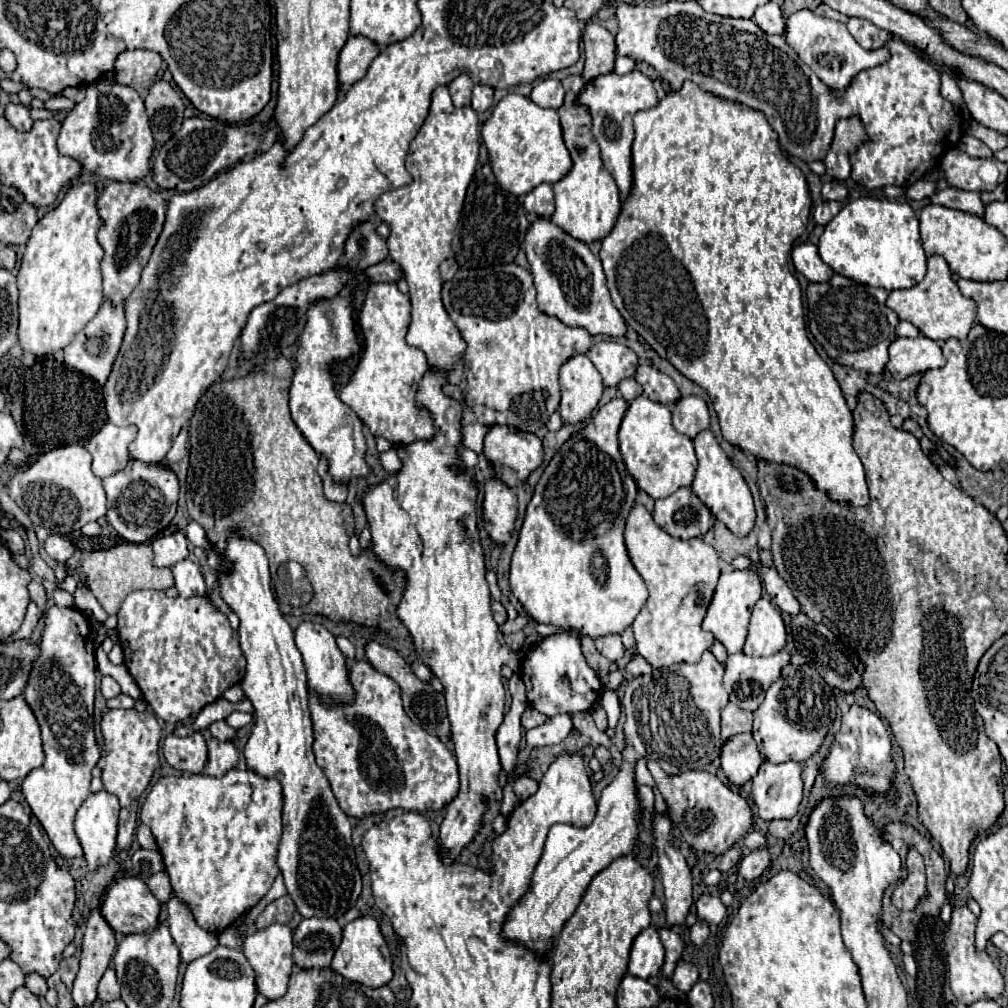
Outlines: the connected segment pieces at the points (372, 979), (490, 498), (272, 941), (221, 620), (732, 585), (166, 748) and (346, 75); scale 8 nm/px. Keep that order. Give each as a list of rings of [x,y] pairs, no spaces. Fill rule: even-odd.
[[[360,916],[344,926],[342,932],[342,944],[338,946],[332,968],[342,974],[344,978],[370,986],[370,988],[380,988],[386,986],[392,980],[392,956],[386,946],[386,940],[378,928],[378,922],[370,916]]]
[[[490,478],[484,484],[484,526],[490,538],[502,546],[510,540],[516,520],[516,494],[498,478]]]
[[[276,922],[276,924],[270,924],[270,926],[262,928],[262,930],[256,930],[254,934],[244,938],[242,952],[244,952],[250,966],[256,972],[258,992],[264,994],[268,1000],[282,998],[286,994],[286,990],[288,990],[288,978],[290,978],[290,972],[292,972],[292,966],[294,966],[292,948],[294,948],[292,928],[288,924],[278,924]]]
[[[156,590],[130,592],[118,610],[118,634],[124,650],[124,664],[142,690],[144,702],[168,724],[176,726],[196,718],[204,706],[222,698],[222,694],[242,678],[242,652],[236,630],[230,626],[226,614],[212,606],[208,596],[168,598],[164,592]]]
[[[726,570],[720,574],[714,598],[710,602],[708,614],[702,622],[702,628],[712,632],[714,638],[718,642],[722,642],[728,650],[728,654],[740,652],[744,648],[744,640],[746,640],[746,632],[748,632],[748,620],[752,614],[752,606],[756,604],[756,600],[762,594],[762,584],[760,578],[754,570]]]
[[[194,732],[190,736],[176,736],[170,734],[164,738],[164,746],[162,746],[164,758],[166,762],[182,772],[202,772],[206,758],[208,758],[208,750],[206,750],[206,742],[202,738],[200,732]]]
[[[350,36],[340,52],[340,94],[344,94],[356,80],[364,78],[370,62],[378,56],[380,48],[366,36]]]

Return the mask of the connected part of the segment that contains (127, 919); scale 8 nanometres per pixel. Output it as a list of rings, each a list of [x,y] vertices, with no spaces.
[[[124,876],[108,884],[108,890],[100,904],[100,912],[112,930],[122,932],[122,934],[142,934],[142,932],[150,932],[152,928],[156,928],[160,904],[154,898],[154,894],[148,890],[146,882],[132,878],[132,876]]]

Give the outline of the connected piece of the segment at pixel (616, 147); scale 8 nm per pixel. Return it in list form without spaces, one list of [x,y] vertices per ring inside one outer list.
[[[634,70],[630,74],[618,76],[614,72],[598,76],[594,80],[590,80],[584,88],[584,92],[578,96],[580,104],[586,104],[590,108],[592,114],[592,132],[594,138],[600,144],[602,150],[602,162],[606,166],[606,170],[612,174],[612,178],[616,180],[618,188],[620,188],[620,196],[626,198],[632,186],[632,158],[630,158],[630,146],[634,140],[634,128],[632,128],[632,116],[640,110],[648,110],[654,108],[658,104],[656,98],[656,90],[652,86],[652,80],[646,78],[642,72]]]

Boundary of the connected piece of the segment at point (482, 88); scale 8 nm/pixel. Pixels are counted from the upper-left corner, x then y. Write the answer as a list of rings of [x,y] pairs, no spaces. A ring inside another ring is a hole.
[[[476,84],[474,94],[472,94],[472,108],[476,112],[486,112],[492,106],[492,96],[494,96],[494,90],[490,86]]]

